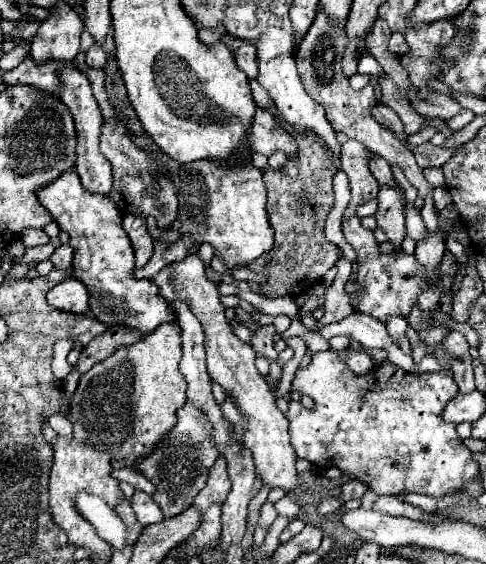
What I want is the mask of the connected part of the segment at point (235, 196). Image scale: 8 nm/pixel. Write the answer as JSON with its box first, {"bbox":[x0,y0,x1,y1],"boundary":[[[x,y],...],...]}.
{"bbox":[178,161,274,269],"boundary":[[[196,161],[180,167],[180,189],[178,189],[178,201],[180,201],[180,233],[194,237],[198,245],[210,243],[214,247],[214,255],[220,257],[228,269],[236,269],[242,265],[248,265],[250,261],[258,259],[260,255],[272,251],[274,247],[274,231],[268,223],[266,213],[266,187],[262,181],[262,173],[246,163],[244,167],[218,167],[214,161]]]}

